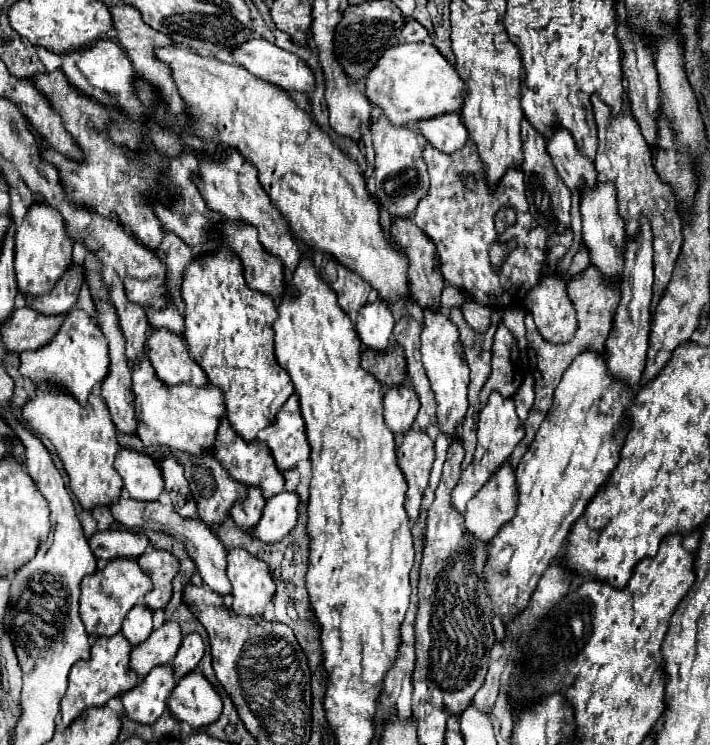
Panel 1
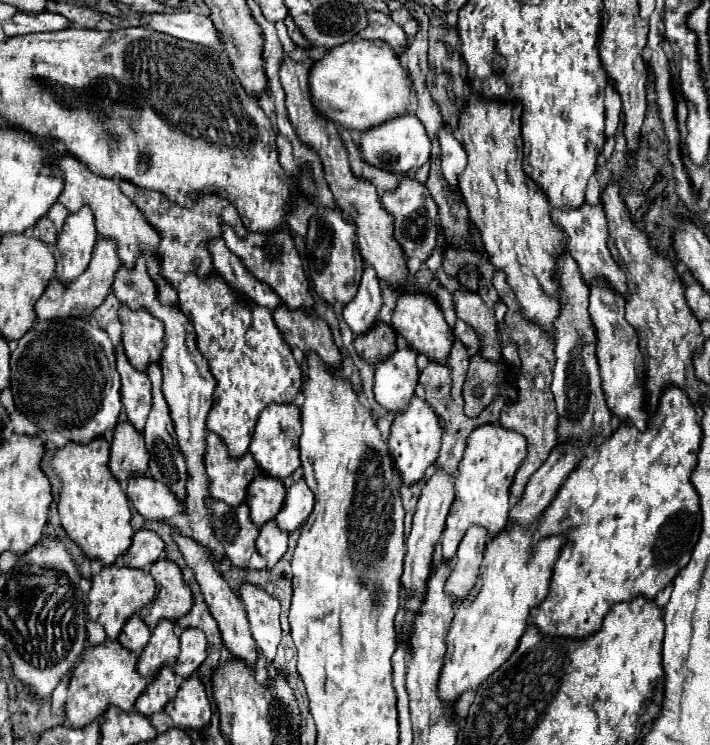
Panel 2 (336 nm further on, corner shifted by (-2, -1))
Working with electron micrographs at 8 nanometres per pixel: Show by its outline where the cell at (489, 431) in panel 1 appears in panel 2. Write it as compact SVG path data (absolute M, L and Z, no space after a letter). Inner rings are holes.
M482 425L468 437L468 445L458 465L458 475L454 481L456 497L446 517L446 529L440 541L444 561L454 559L456 547L464 537L464 533L468 531L468 527L482 525L486 527L490 537L496 537L498 533L504 531L504 527L508 525L508 511L510 511L510 503L508 503L510 485L524 457L526 457L524 437L520 437L520 433L500 429L500 425Z

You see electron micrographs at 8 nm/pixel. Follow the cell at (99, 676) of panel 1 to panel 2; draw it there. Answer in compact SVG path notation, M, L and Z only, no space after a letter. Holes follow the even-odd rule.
M104 641L92 649L86 649L80 655L80 661L74 669L74 677L68 685L68 699L66 699L66 719L74 727L84 727L90 721L96 721L104 715L110 705L120 707L122 711L130 711L146 689L146 679L136 671L138 657L124 649L118 641Z

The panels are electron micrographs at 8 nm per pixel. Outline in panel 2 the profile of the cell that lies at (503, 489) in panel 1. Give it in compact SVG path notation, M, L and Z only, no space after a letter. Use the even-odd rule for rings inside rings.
M480 527L468 529L468 533L462 537L444 589L454 601L464 601L472 591L472 587L476 585L478 569L484 557L484 547L486 547L486 533Z

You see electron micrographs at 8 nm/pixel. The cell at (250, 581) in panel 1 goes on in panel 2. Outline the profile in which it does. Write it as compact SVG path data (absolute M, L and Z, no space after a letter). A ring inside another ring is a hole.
M244 583L240 587L240 599L248 613L252 637L262 651L262 657L266 659L266 667L270 667L280 643L280 603L250 583Z

